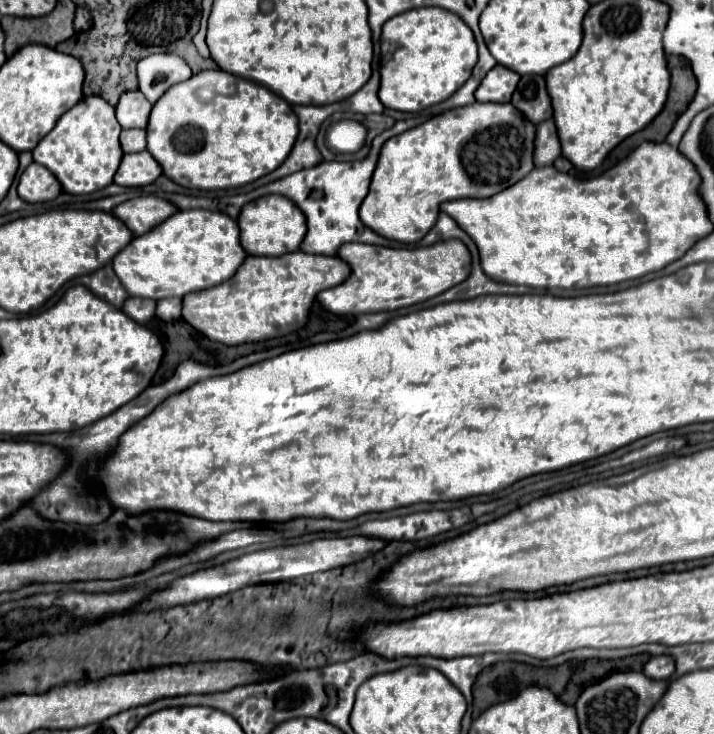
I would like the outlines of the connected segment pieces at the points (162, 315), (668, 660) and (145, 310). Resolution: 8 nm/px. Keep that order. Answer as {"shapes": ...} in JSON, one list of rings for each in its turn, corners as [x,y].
{"shapes":[[[[171,297],[157,301],[157,317],[163,321],[177,321],[181,317],[181,299]]],[[[659,655],[653,657],[645,667],[643,673],[647,673],[647,677],[651,679],[669,679],[675,671],[675,659],[669,655]]],[[[129,297],[123,303],[123,311],[137,323],[145,325],[153,313],[155,313],[155,301],[153,299],[141,299],[141,297]]]]}

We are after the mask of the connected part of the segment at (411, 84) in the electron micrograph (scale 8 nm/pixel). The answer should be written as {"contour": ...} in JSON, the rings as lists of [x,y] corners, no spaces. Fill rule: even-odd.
{"contour":[[[421,7],[421,9],[405,11],[383,25],[381,63],[379,63],[379,73],[381,73],[379,99],[389,109],[397,109],[405,113],[423,111],[435,103],[449,99],[471,77],[475,63],[477,63],[477,43],[471,29],[467,29],[461,17],[441,7]]]}

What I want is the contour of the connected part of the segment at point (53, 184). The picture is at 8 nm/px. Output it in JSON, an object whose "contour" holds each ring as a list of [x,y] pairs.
{"contour":[[[31,163],[21,175],[17,191],[19,197],[27,203],[43,203],[55,199],[61,193],[61,185],[47,167]]]}

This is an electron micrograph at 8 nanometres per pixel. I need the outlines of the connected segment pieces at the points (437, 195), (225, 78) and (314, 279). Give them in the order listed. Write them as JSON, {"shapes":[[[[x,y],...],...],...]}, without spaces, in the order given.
{"shapes":[[[[471,103],[445,111],[427,123],[421,123],[397,137],[391,137],[379,155],[377,169],[373,173],[369,195],[365,197],[359,215],[361,221],[375,233],[395,239],[401,243],[421,241],[439,217],[439,205],[443,201],[453,201],[461,197],[491,197],[517,181],[521,181],[533,165],[535,149],[535,125],[527,121],[519,109],[511,103]]],[[[215,69],[199,71],[191,79],[173,85],[153,105],[147,125],[147,151],[159,161],[163,173],[189,189],[231,189],[247,185],[275,171],[293,149],[299,133],[299,119],[291,105],[259,83]]],[[[293,251],[281,257],[249,255],[237,273],[211,289],[183,297],[183,319],[223,345],[257,343],[297,331],[307,323],[309,309],[321,289],[335,287],[349,277],[349,265],[339,257]]]]}

